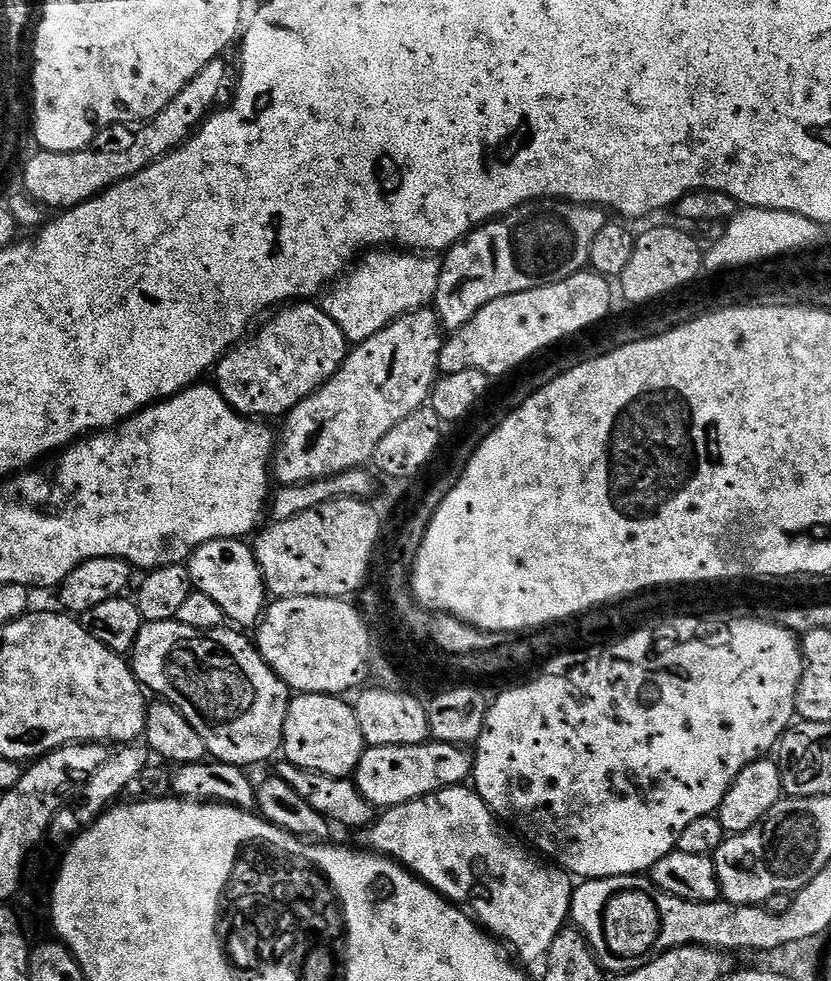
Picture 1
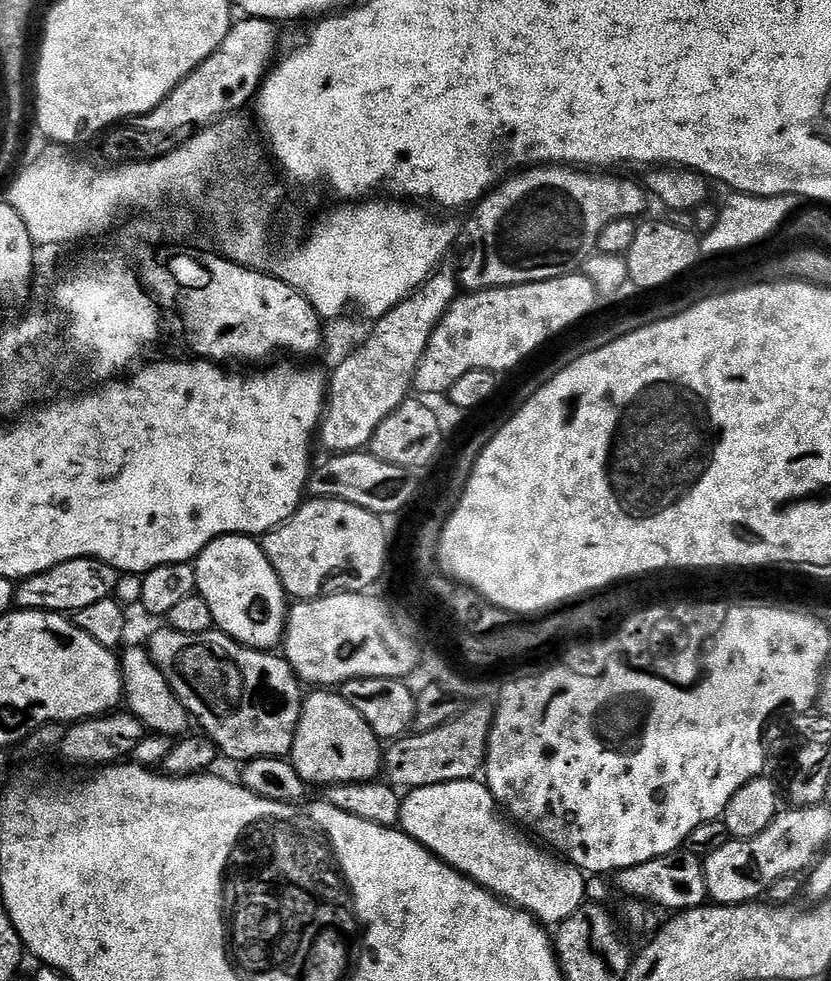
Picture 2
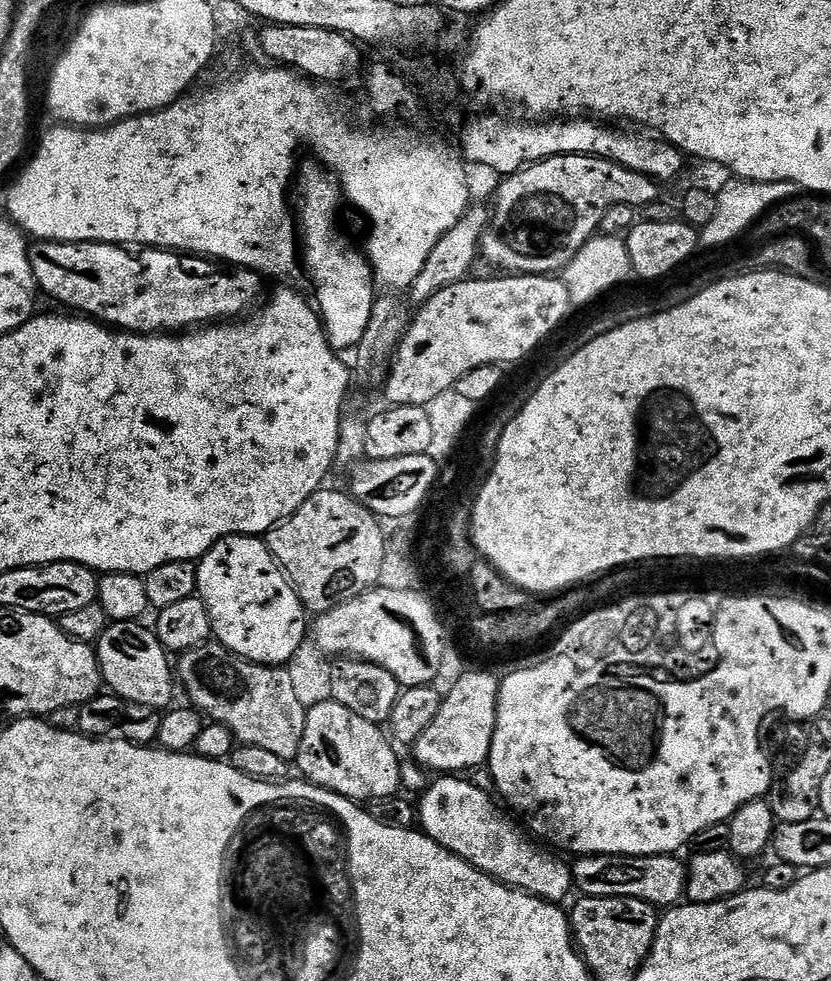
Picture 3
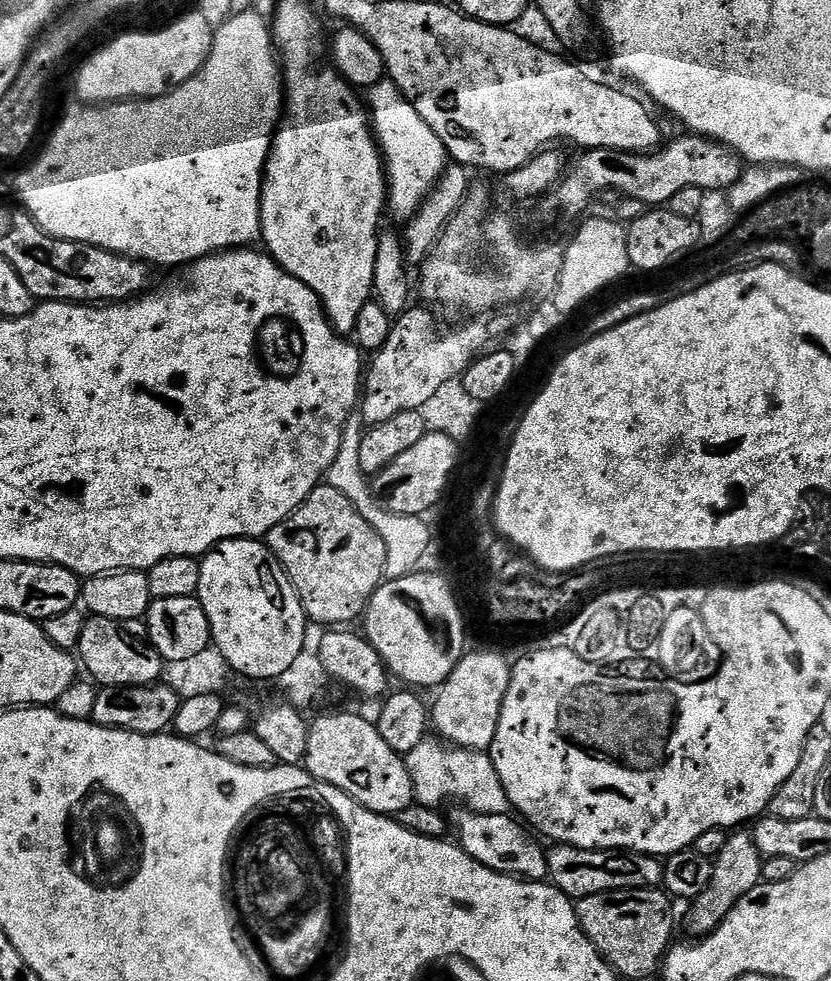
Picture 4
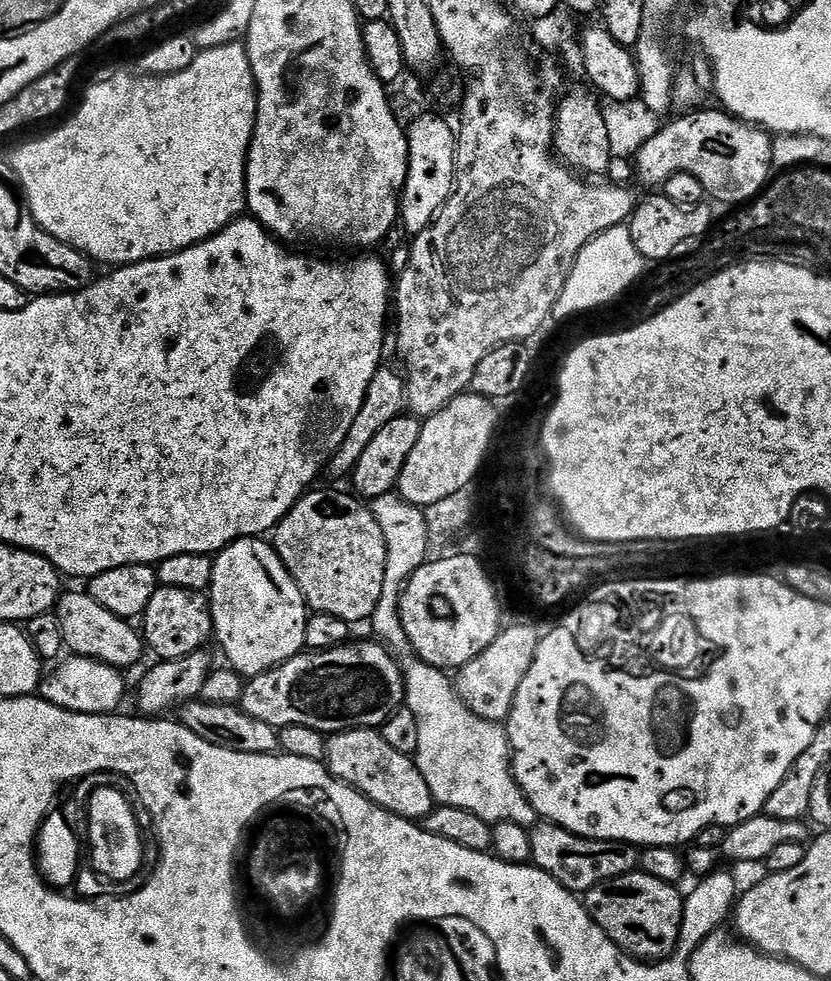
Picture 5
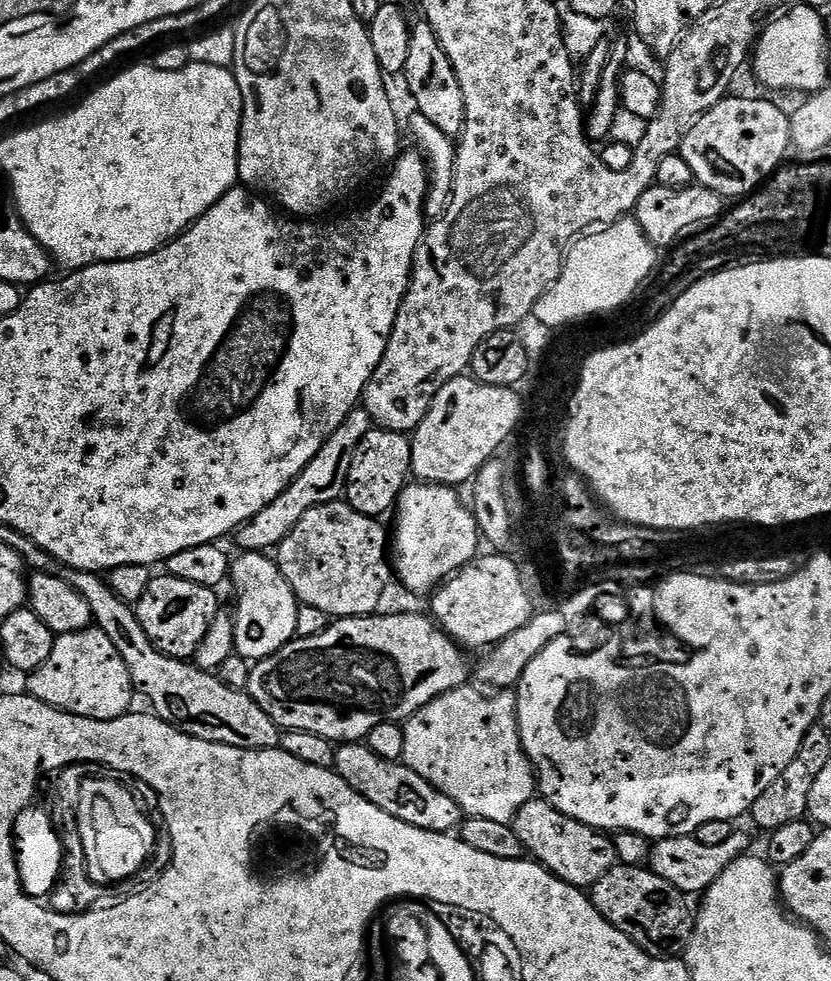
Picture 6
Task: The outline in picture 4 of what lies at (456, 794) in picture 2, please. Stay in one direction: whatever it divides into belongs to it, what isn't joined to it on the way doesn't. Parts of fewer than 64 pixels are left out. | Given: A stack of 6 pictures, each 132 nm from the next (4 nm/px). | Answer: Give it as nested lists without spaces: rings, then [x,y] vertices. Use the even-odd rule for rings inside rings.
[[[467,810],[456,811],[460,812],[450,816],[450,824],[451,827],[452,824],[456,827],[457,838],[455,839],[459,847],[463,848],[466,854],[470,854],[470,858],[474,858],[480,864],[485,864],[488,868],[493,868],[496,872],[518,876],[522,880],[543,881],[548,876],[547,851],[543,847],[540,849],[539,839],[536,841],[528,837],[529,829],[519,819],[511,820],[511,815],[508,814],[491,816]]]

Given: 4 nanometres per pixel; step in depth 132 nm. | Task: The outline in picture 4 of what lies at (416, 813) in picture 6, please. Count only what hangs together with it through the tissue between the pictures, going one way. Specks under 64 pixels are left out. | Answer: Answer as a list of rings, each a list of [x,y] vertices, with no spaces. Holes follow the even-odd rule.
[[[332,712],[311,721],[308,729],[308,749],[304,755],[303,767],[307,768],[313,780],[326,782],[329,788],[342,790],[351,800],[357,800],[363,808],[379,812],[381,816],[395,817],[396,813],[406,810],[416,798],[412,789],[412,776],[408,773],[405,757],[386,746],[382,734],[378,734],[371,719],[351,716],[348,712]]]

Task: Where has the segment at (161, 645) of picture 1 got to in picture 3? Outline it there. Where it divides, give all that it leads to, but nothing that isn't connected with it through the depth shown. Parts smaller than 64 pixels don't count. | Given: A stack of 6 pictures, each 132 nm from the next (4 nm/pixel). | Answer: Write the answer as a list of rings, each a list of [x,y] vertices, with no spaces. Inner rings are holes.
[[[217,642],[192,648],[179,660],[179,683],[197,712],[209,721],[226,726],[241,745],[262,746],[262,750],[278,754],[285,762],[299,757],[308,713],[298,702],[287,667],[244,660]]]

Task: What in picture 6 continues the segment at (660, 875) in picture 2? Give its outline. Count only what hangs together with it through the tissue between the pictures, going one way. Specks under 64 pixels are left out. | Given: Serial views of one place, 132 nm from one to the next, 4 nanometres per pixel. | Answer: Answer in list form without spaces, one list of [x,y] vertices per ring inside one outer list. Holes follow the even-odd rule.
[[[533,798],[518,810],[518,814],[512,820],[512,829],[514,834],[518,834],[518,842],[522,842],[525,853],[536,863],[541,864],[547,872],[558,877],[562,882],[581,890],[590,890],[606,870],[610,870],[617,864],[616,842],[611,835],[603,831],[586,826],[550,806],[547,800],[543,798]]]

